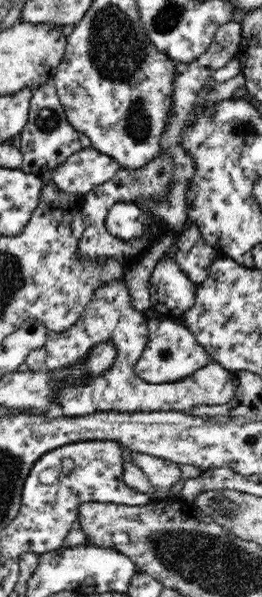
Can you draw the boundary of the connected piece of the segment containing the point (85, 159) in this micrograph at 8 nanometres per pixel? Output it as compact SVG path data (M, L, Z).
M91 147L70 155L47 177L60 191L85 195L96 185L109 181L122 168L113 158Z

